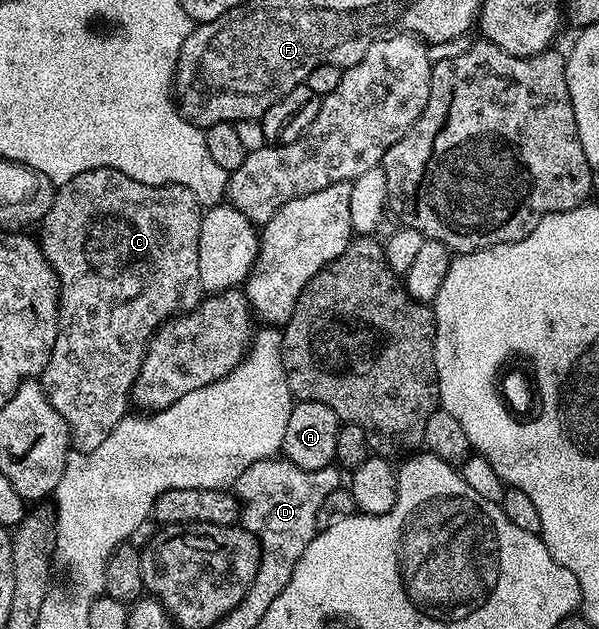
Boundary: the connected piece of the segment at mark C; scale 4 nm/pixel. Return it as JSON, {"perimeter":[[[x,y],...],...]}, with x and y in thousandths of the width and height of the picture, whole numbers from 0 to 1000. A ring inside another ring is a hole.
{"perimeter":[[[155,267],[127,283],[120,289],[102,294],[90,307],[90,320],[73,340],[68,351],[70,375],[67,386],[73,410],[87,423],[87,429],[97,437],[97,463],[100,466],[100,482],[97,485],[97,536],[90,545],[87,563],[80,569],[80,582],[70,591],[67,609],[77,623],[77,631],[93,645],[100,665],[117,680],[117,698],[122,711],[134,719],[152,719],[187,690],[187,684],[197,676],[210,660],[220,642],[220,625],[224,609],[234,595],[234,582],[240,576],[244,553],[250,547],[257,529],[285,507],[292,498],[309,499],[319,490],[329,490],[341,475],[337,450],[334,448],[334,359],[341,332],[331,323],[327,308],[299,293],[242,293],[227,289],[227,283],[214,283],[214,277],[197,272],[195,267]]]}

